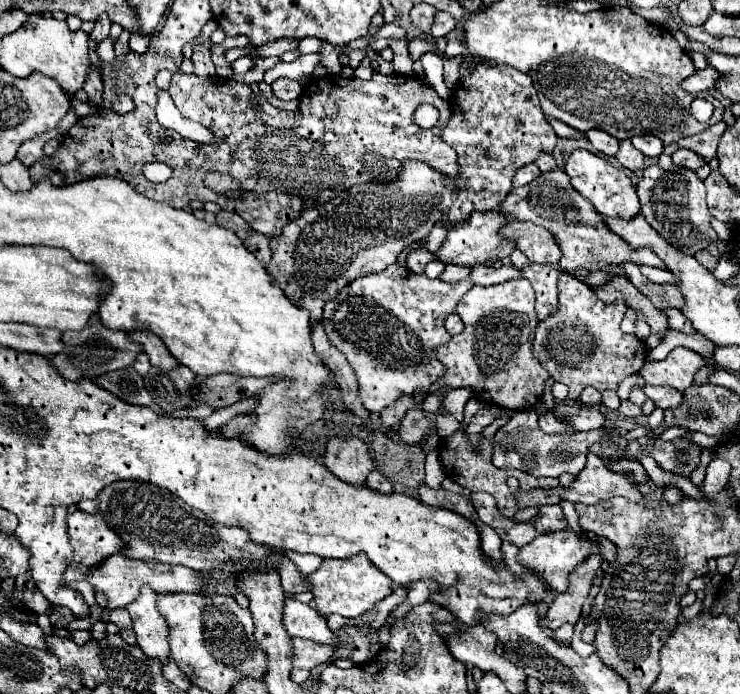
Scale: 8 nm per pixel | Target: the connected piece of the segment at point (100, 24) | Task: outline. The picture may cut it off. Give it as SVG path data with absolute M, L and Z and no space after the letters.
M102 14L102 18L96 20L96 28L94 28L94 32L90 34L90 38L92 38L94 42L102 42L104 38L108 38L110 26L112 26L112 20L108 18L108 14Z

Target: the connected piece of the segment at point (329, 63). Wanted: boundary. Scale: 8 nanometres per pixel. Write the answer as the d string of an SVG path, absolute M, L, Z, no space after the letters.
M322 40L322 48L318 50L318 56L320 56L320 62L324 64L324 68L330 72L330 74L340 74L342 66L339 62L340 46L332 46L330 42L324 42Z

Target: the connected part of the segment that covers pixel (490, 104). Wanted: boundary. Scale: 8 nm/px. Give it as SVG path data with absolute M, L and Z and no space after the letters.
M474 66L472 72L464 74L456 84L450 108L452 118L442 130L442 140L450 144L458 154L460 172L454 178L432 170L432 166L428 166L426 162L408 160L404 162L404 170L400 170L400 174L392 182L350 186L328 200L324 206L304 208L298 218L284 226L280 236L270 240L272 260L266 266L268 274L280 284L292 304L310 312L312 322L322 320L322 306L330 298L334 298L346 284L350 284L358 276L374 274L394 264L398 254L424 238L434 224L442 222L444 226L452 228L460 222L466 222L476 210L498 208L512 190L512 178L516 170L534 162L542 150L552 152L558 142L556 132L542 114L532 78L512 66Z

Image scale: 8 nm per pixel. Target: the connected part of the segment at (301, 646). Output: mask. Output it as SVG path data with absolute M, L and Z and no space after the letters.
M292 638L292 664L296 668L306 668L312 670L320 664L330 662L334 650L324 644L308 642L304 638Z

